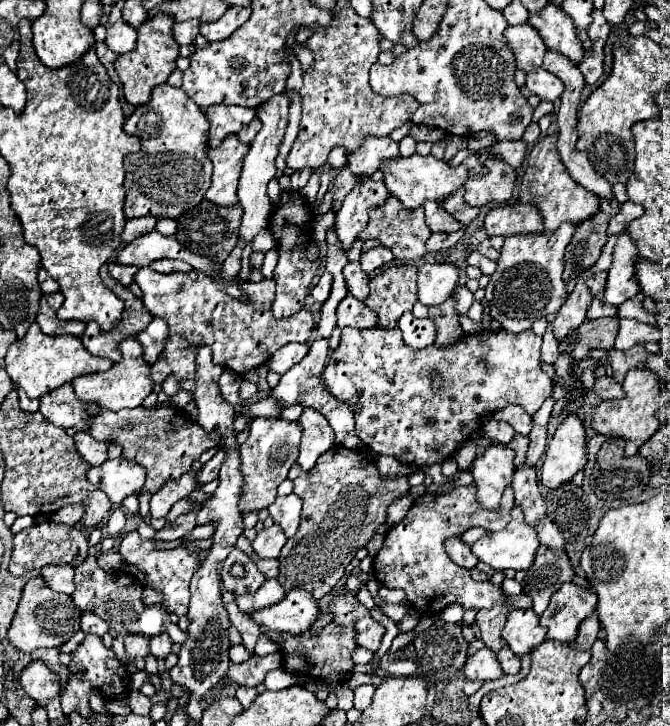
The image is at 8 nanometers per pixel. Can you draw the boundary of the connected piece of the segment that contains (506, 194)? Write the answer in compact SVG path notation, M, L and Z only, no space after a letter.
M490 157L484 161L486 173L464 183L464 201L472 207L482 207L488 201L508 201L516 185L516 171L506 161Z

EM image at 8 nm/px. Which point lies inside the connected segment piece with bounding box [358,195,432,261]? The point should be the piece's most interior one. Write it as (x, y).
(403, 231)

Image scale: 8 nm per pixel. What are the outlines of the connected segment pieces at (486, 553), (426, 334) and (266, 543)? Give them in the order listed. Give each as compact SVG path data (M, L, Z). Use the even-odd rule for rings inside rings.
M512 507L512 519L502 531L490 531L472 545L472 553L496 571L528 569L538 549L534 527L524 523L520 507Z
M408 311L398 319L398 327L404 335L406 345L412 349L424 349L434 343L436 327L432 325L430 319L418 319Z
M272 525L270 529L262 529L256 535L252 547L254 547L254 553L258 559L276 559L280 555L280 549L284 543L286 543L284 531L278 525Z

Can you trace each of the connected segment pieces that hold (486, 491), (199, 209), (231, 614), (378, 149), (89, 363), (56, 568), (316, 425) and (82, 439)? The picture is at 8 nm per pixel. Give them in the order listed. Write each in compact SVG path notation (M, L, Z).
M492 443L476 457L470 465L470 473L476 485L476 499L486 509L496 509L502 497L504 487L512 481L514 475L514 451L508 445Z
M204 199L200 205L196 205L196 209L190 209L188 213L184 213L184 217L176 219L178 221L176 239L182 245L188 245L188 249L192 249L192 253L200 253L202 257L216 257L216 263L222 265L238 241L236 237L238 237L240 217L242 217L240 205L220 207L220 205L214 205Z
M228 591L224 597L222 597L222 601L224 601L224 607L226 607L226 611L228 611L228 619L230 619L230 623L240 631L240 635L242 635L242 645L252 653L254 651L254 645L256 645L256 641L258 641L258 635L260 635L260 627L250 619L250 617L246 617L240 609L238 609L238 605L236 605L236 601L234 601L234 595Z
M368 137L362 147L348 155L348 169L358 177L370 177L382 159L398 157L398 143L390 137Z
M36 323L30 325L28 333L22 339L16 339L6 355L6 371L10 375L10 379L26 391L26 395L30 399L42 397L44 393L48 393L50 389L56 389L64 383L70 383L74 377L78 375L86 375L86 373L96 373L96 371L106 371L110 369L114 363L110 359L104 357L96 357L92 353L88 353L80 341L80 337L74 335L58 335L58 337L50 337L44 335L40 331L40 327Z
M46 565L44 569L40 569L40 575L44 577L44 583L56 593L70 595L74 591L72 565Z
M304 409L304 413L298 419L298 425L302 427L302 441L296 463L304 471L308 471L312 469L316 459L334 445L334 431L328 425L328 421L314 409Z
M78 431L74 435L76 441L76 451L90 463L90 465L100 465L106 461L106 449L108 445L104 441L96 441L90 433Z

